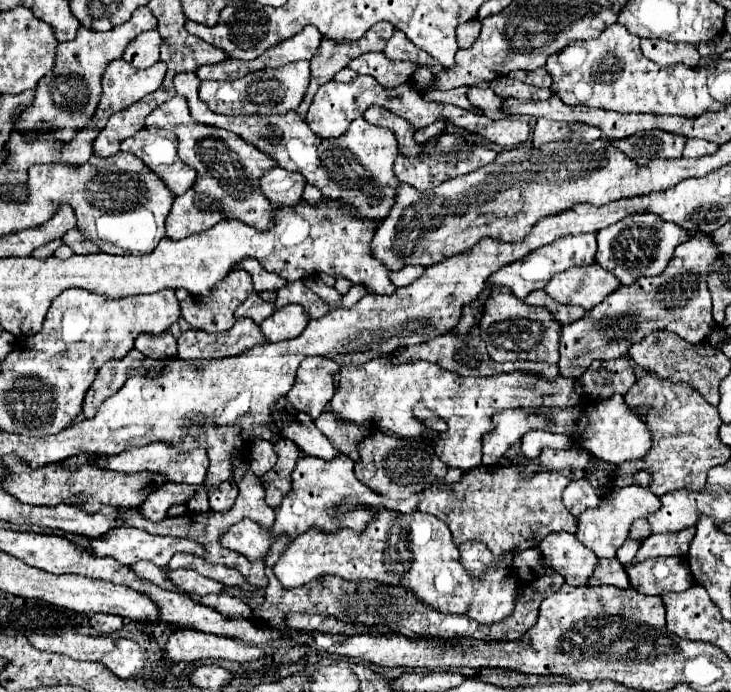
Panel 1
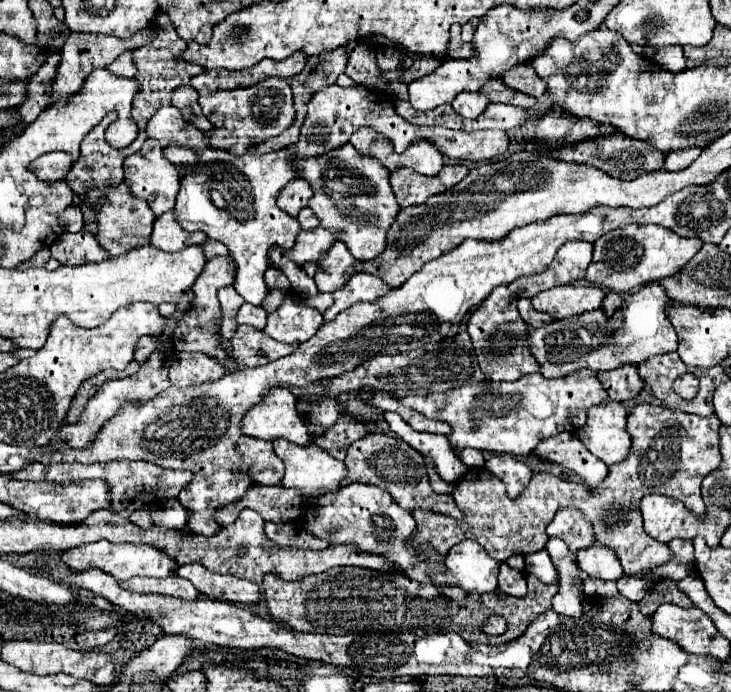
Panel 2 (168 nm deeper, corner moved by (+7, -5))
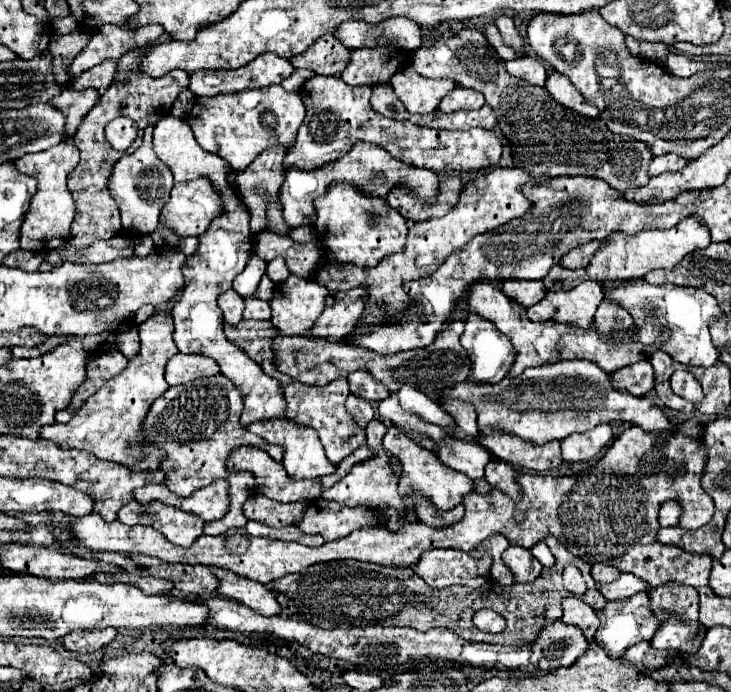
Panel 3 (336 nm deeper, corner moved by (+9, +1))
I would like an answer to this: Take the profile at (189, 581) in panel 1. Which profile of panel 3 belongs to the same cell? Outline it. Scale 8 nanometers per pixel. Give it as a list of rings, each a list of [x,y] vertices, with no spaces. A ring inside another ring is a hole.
[[[119,572],[119,574],[95,574],[93,576],[97,582],[105,582],[105,584],[131,584],[137,586],[143,594],[171,594],[175,590],[173,582],[165,580],[165,578],[153,578],[153,576],[139,576],[139,574],[131,574],[131,572]]]

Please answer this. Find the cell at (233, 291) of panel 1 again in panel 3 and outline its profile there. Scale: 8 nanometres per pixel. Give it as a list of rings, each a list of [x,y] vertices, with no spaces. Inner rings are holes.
[[[227,290],[219,296],[219,308],[223,310],[223,320],[229,326],[237,326],[243,314],[243,298],[235,290]]]

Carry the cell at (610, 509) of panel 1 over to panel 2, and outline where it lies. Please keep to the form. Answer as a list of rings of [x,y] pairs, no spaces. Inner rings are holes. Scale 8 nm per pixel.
[[[591,544],[587,550],[579,552],[577,564],[583,572],[587,572],[593,578],[599,580],[619,580],[623,576],[623,568],[619,564],[619,558],[609,548],[603,548],[601,544]]]

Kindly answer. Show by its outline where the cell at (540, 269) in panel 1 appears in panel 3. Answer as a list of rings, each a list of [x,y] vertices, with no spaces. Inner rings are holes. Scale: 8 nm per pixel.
[[[587,242],[587,244],[581,244],[581,246],[569,250],[567,254],[563,254],[559,266],[569,268],[569,270],[573,270],[573,268],[585,268],[599,246],[601,246],[601,242]]]

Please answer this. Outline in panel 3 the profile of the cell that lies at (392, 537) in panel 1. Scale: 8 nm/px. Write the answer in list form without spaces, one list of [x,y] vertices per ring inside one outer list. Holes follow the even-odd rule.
[[[373,420],[365,428],[365,432],[367,432],[367,444],[373,448],[375,458],[365,460],[361,464],[355,464],[351,468],[351,472],[345,478],[341,478],[339,482],[335,482],[327,492],[323,492],[321,498],[329,500],[329,502],[343,504],[343,506],[363,506],[363,504],[369,504],[369,506],[373,506],[373,510],[381,510],[381,506],[397,506],[397,510],[401,510],[401,496],[397,494],[399,478],[393,474],[393,470],[389,466],[389,454],[381,448],[381,440],[383,440],[387,428],[385,428],[383,422]]]

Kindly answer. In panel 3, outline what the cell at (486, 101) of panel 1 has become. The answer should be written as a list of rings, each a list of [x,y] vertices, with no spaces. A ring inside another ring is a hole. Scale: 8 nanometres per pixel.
[[[457,86],[453,90],[453,94],[447,94],[439,108],[443,112],[455,112],[455,110],[477,110],[485,104],[485,98],[481,92],[477,90],[471,90],[471,88],[463,88],[463,86]]]

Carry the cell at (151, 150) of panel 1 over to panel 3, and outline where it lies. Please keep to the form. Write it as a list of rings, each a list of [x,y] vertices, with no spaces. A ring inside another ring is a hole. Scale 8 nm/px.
[[[153,126],[145,128],[143,146],[137,148],[133,154],[123,156],[115,166],[109,180],[111,196],[115,198],[119,210],[121,210],[121,222],[125,230],[137,232],[137,234],[149,234],[155,230],[159,222],[159,212],[169,200],[169,192],[173,188],[173,174],[167,164],[163,164],[157,154],[153,152]]]

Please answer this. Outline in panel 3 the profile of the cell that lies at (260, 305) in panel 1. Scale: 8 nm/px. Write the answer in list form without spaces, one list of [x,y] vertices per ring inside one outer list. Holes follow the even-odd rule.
[[[247,296],[245,298],[245,310],[243,310],[243,318],[255,318],[255,320],[269,320],[271,318],[271,308],[269,302],[263,302],[255,296]]]

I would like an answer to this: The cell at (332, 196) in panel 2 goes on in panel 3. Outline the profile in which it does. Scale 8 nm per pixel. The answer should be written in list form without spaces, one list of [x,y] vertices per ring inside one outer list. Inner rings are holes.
[[[335,182],[329,190],[313,202],[317,220],[315,228],[319,240],[335,252],[337,262],[351,262],[355,266],[375,266],[381,258],[401,252],[407,236],[407,220],[393,210],[385,198],[373,198],[349,182]]]

